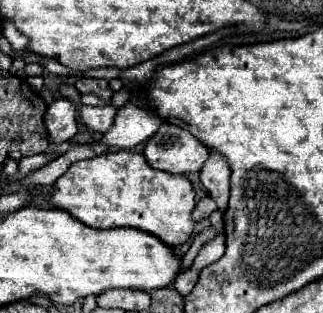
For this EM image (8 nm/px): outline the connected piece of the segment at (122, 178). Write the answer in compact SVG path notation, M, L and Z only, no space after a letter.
M110 151L92 159L82 159L76 161L68 167L68 171L58 177L58 181L52 185L50 195L46 201L54 209L62 209L82 221L84 225L98 227L98 229L112 229L112 227L136 227L146 233L152 233L160 237L166 245L178 247L182 245L194 231L194 221L190 219L190 213L194 209L194 189L188 177L184 175L172 175L164 171L156 171L154 167L148 165L146 157L136 151Z

